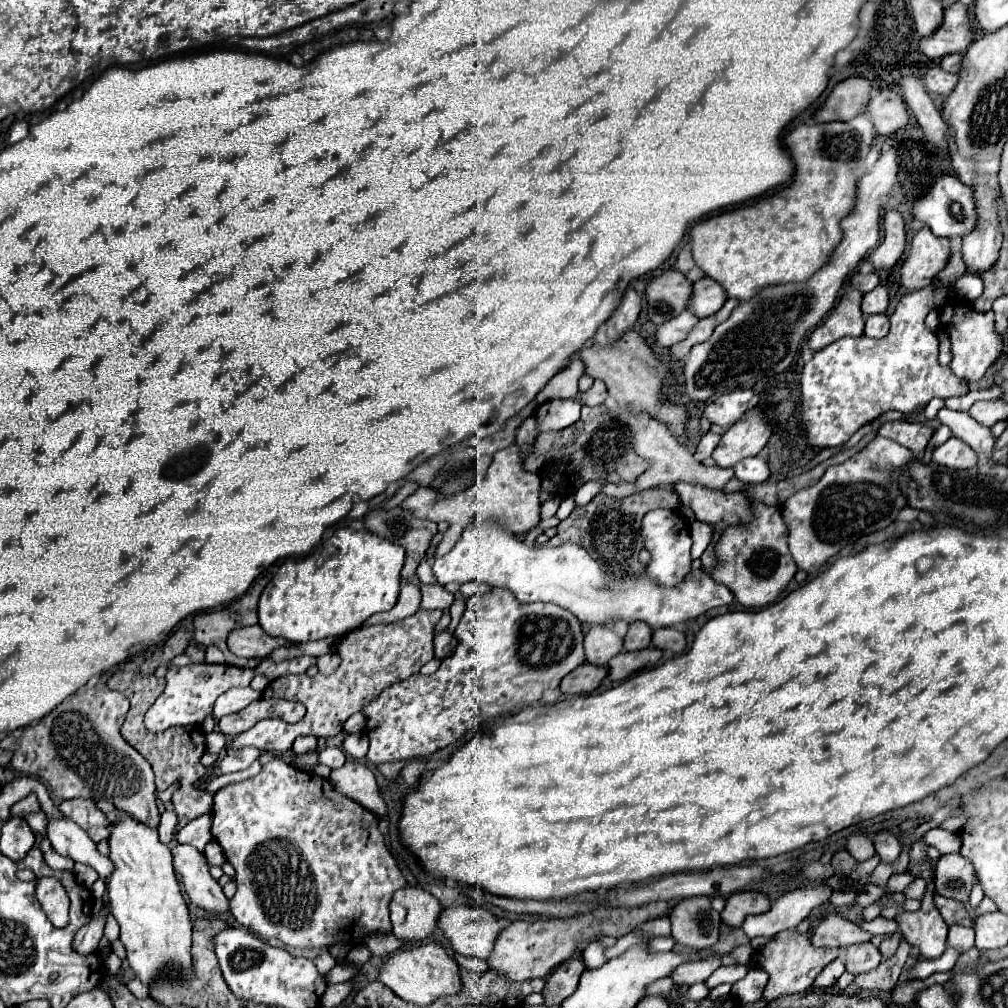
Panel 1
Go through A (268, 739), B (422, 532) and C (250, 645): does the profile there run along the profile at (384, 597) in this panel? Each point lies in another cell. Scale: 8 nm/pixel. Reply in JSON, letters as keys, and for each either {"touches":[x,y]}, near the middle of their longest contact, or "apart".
{"A":{"touches":[349,631]},"B":{"touches":[394,543]},"C":{"touches":[274,636]}}

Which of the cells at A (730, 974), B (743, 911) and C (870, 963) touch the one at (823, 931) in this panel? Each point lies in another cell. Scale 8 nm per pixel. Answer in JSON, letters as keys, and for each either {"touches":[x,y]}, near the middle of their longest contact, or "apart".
{"A":"apart","B":"apart","C":{"touches":[857,943]}}

